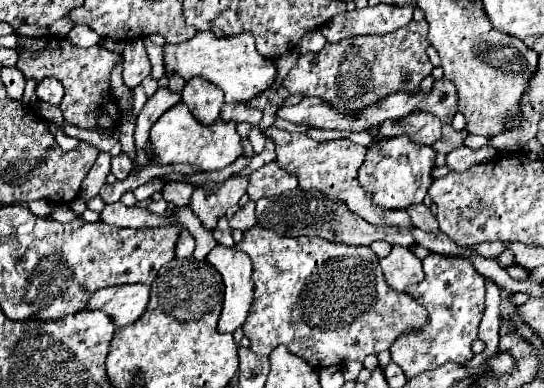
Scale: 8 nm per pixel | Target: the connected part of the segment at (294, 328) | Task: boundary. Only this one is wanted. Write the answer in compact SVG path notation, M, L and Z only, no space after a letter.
M252 226L236 248L246 252L254 266L254 302L242 330L250 340L250 350L260 356L268 356L282 344L314 368L346 366L354 360L362 362L368 354L388 350L396 338L418 332L428 322L426 312L412 296L400 294L386 284L378 256L372 254L370 246L348 246L308 236L278 236L272 230Z

